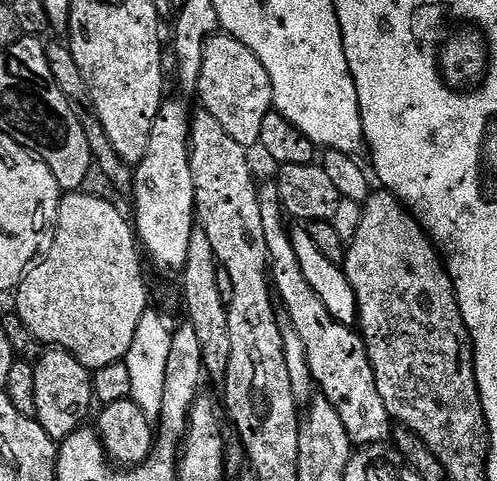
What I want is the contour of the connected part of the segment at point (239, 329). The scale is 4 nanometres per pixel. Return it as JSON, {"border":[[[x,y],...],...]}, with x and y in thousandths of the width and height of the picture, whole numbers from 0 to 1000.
{"border":[[[410,225],[386,239],[380,256],[380,333],[384,337],[384,374],[392,374],[392,424],[396,426],[394,459],[408,482],[416,482],[416,499],[425,499],[425,516],[433,516],[433,532],[443,559],[465,574],[465,615],[457,624],[461,640],[461,688],[473,699],[477,723],[501,719],[521,728],[561,728],[569,715],[565,696],[567,672],[557,672],[557,653],[549,647],[553,611],[545,601],[541,572],[541,526],[537,499],[529,491],[529,449],[525,447],[525,405],[519,380],[509,380],[509,353],[501,347],[495,306],[473,299],[465,283],[441,260],[433,241],[419,237]]]}

